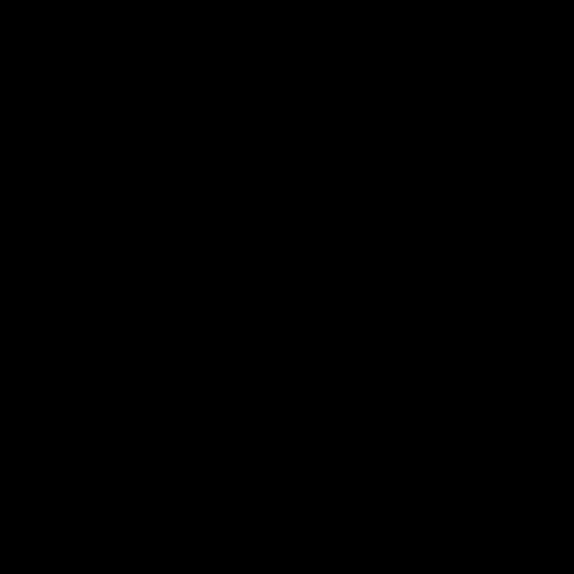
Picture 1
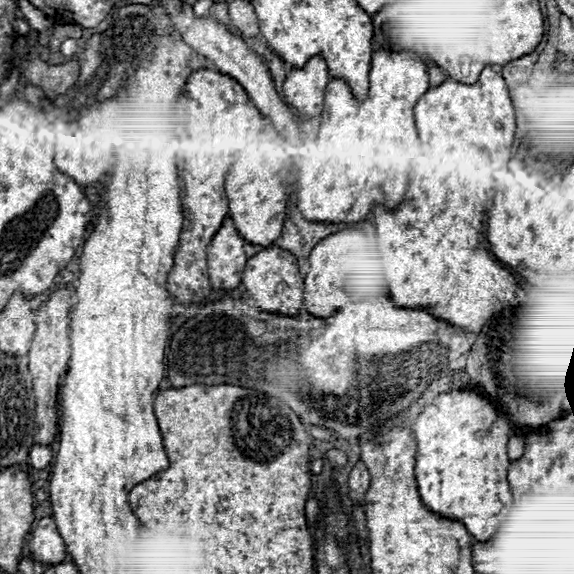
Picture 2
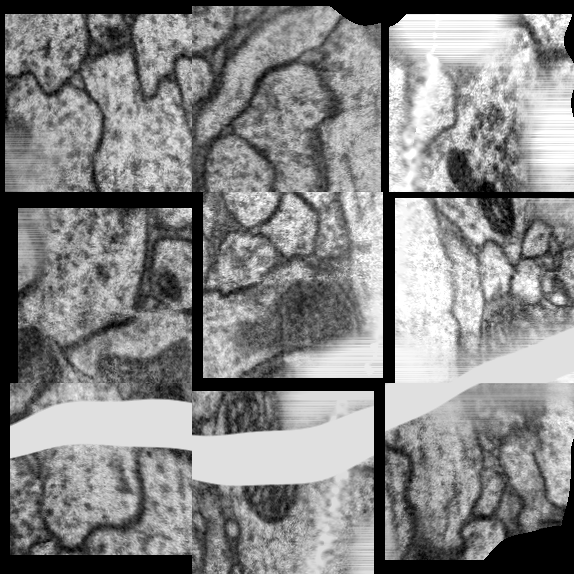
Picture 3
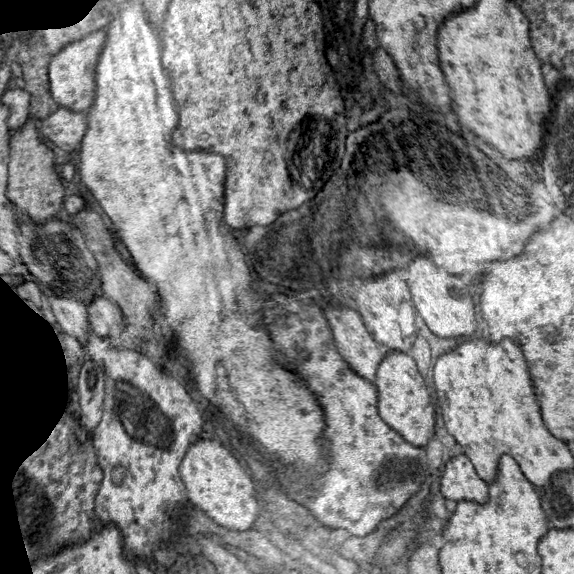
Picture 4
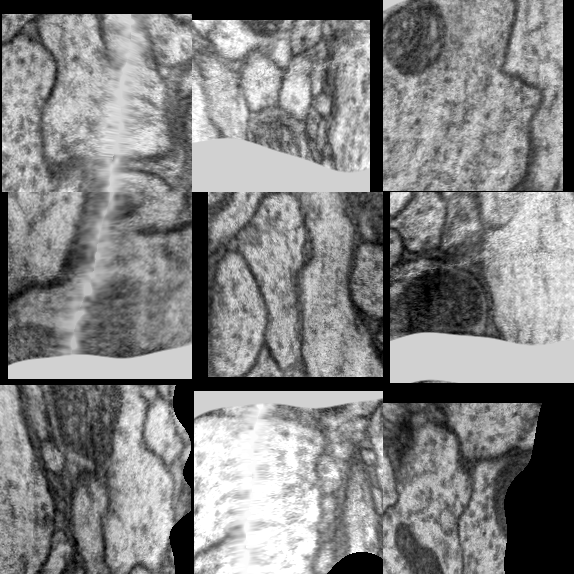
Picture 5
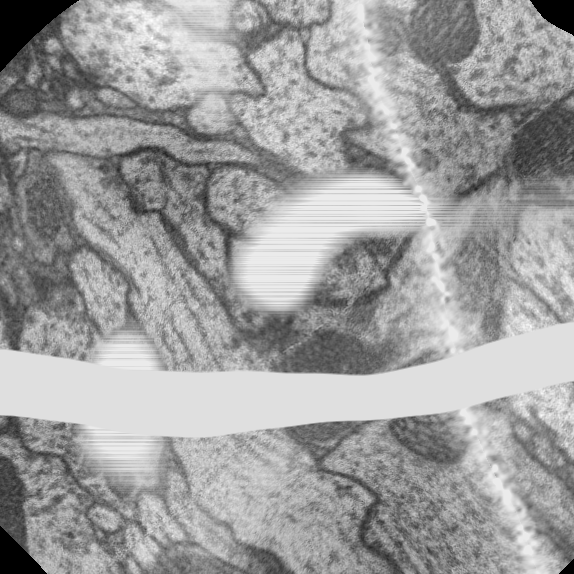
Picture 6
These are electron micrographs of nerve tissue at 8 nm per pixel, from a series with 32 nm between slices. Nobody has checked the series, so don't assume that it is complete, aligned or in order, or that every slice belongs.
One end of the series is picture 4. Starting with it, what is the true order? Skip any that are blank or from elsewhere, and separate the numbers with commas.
4, 2, 5, 3, 6

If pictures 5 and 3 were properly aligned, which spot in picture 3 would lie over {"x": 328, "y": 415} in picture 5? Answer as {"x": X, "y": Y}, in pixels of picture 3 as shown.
{"x": 187, "y": 395}

